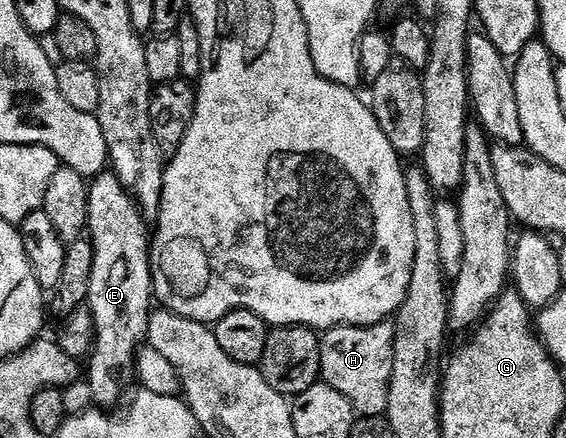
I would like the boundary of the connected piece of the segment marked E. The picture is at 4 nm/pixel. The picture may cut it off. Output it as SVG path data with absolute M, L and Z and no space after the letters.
M112 171L95 176L88 187L89 209L86 214L88 238L93 245L92 275L88 285L86 304L91 309L94 323L92 352L89 354L88 383L90 393L99 408L110 409L119 404L122 383L135 370L137 352L147 338L150 312L154 307L153 264L150 262L150 229L132 194Z

